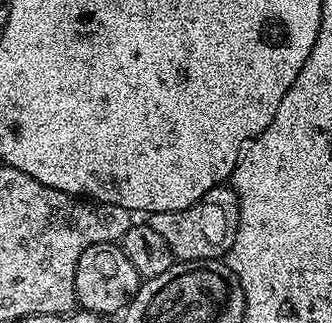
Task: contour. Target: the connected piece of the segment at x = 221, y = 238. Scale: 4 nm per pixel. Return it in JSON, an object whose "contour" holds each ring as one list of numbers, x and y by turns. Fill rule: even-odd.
{"contour":[[223,184,206,191,206,195,198,199,198,203,182,211,147,214,146,224,154,227,154,231,158,231,162,239,166,239,166,244,177,262,215,261,223,258,230,251,234,243,234,235,238,231,239,214,240,201,236,198,236,192,227,184]]}

